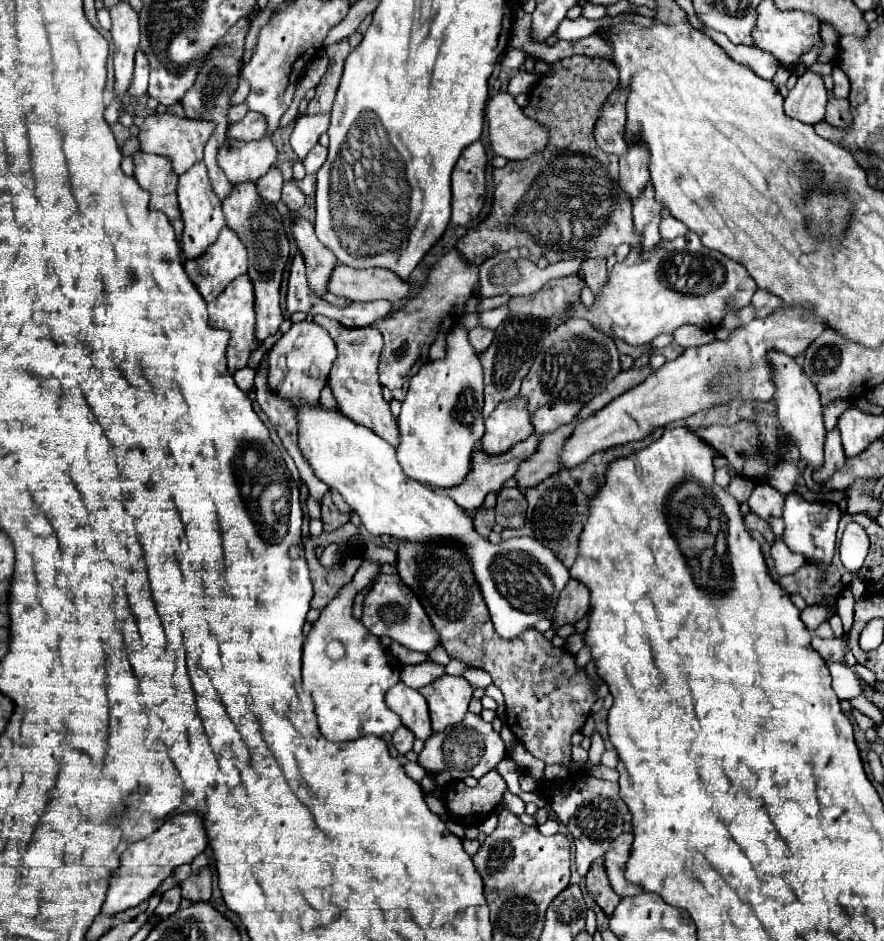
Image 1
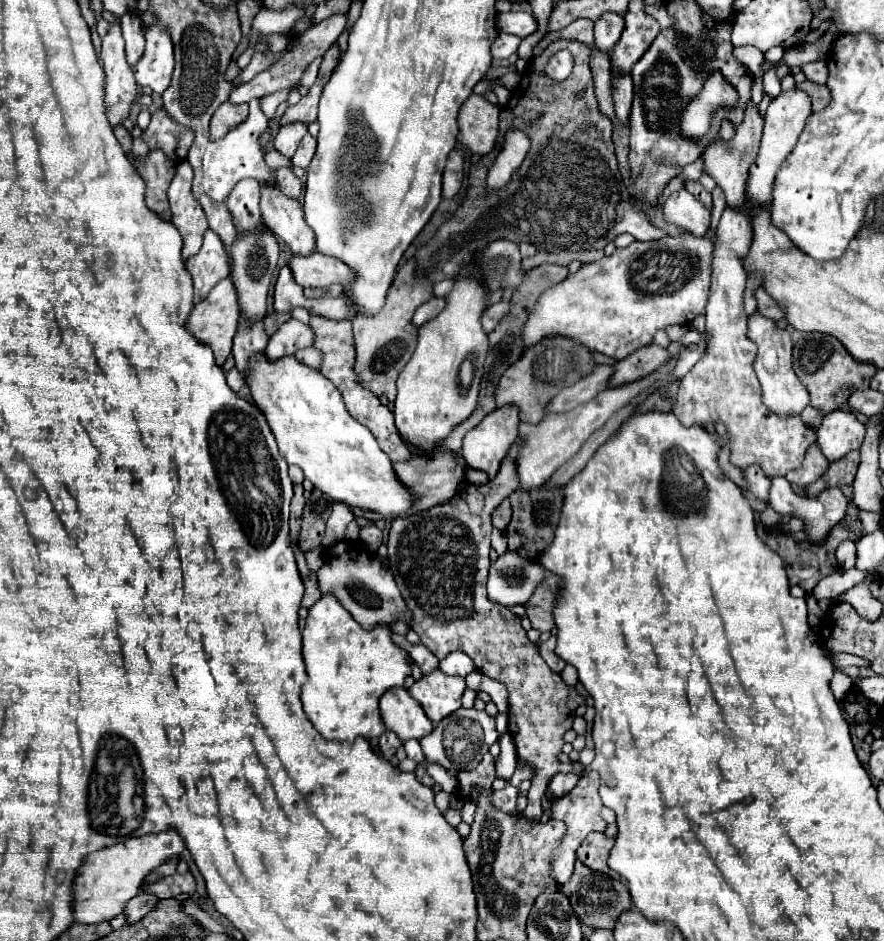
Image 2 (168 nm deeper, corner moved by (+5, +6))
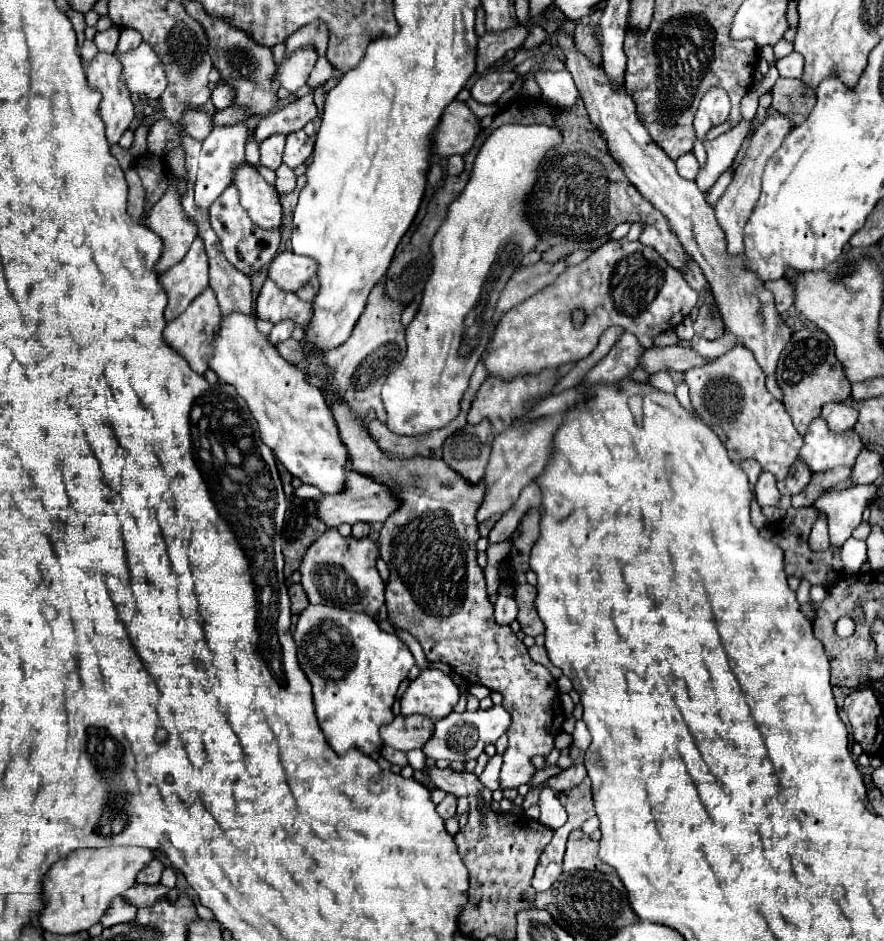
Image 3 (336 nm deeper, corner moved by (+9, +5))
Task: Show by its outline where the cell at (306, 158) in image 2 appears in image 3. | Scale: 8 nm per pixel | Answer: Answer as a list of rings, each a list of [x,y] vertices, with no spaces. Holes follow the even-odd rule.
[[[303,129],[291,133],[285,143],[283,163],[289,165],[291,169],[297,169],[313,153],[313,145],[315,145],[315,137],[309,137]]]

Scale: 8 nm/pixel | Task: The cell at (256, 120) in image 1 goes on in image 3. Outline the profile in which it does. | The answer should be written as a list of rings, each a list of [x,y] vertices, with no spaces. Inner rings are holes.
[[[211,101],[205,103],[205,107],[199,107],[197,111],[193,109],[185,111],[185,115],[181,117],[181,125],[185,133],[197,141],[203,141],[213,129],[213,113],[215,113],[215,107]]]

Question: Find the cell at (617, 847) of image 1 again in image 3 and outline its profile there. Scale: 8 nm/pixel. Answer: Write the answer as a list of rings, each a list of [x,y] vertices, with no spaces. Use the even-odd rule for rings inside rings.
[[[573,831],[569,835],[565,859],[563,859],[563,871],[573,871],[573,869],[587,869],[587,871],[601,871],[601,873],[611,873],[611,867],[599,861],[597,857],[599,843],[595,843],[589,835],[583,831]]]

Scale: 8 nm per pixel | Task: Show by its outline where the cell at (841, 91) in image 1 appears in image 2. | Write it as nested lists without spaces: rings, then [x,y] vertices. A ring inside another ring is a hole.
[[[817,60],[817,62],[809,62],[803,66],[803,72],[805,76],[815,82],[815,84],[825,84],[827,82],[827,76],[829,76],[829,70],[827,70],[827,64],[823,60]]]

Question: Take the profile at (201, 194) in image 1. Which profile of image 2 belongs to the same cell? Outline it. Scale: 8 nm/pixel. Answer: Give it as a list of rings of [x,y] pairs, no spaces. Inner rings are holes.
[[[183,160],[177,164],[175,178],[169,186],[169,204],[173,212],[171,222],[181,232],[183,238],[185,260],[201,250],[203,234],[209,228],[205,212],[191,190],[191,182],[193,182],[193,168],[187,160]]]

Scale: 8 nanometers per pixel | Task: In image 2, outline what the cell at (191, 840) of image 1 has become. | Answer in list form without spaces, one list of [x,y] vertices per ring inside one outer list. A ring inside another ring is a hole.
[[[167,828],[159,834],[145,834],[139,838],[129,838],[115,846],[103,848],[99,852],[89,854],[85,866],[77,870],[77,902],[73,902],[73,910],[77,922],[81,924],[97,924],[103,920],[111,920],[123,912],[125,904],[135,898],[147,874],[159,868],[169,858],[177,858],[187,850],[181,834],[175,828]]]

